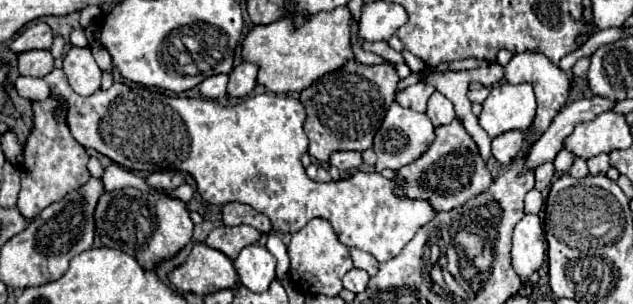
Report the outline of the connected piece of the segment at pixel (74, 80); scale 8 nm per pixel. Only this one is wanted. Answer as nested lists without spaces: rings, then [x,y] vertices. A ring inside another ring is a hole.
[[[70,48],[64,56],[62,70],[74,88],[76,94],[80,96],[90,96],[100,88],[100,68],[96,60],[90,54],[90,48]]]

